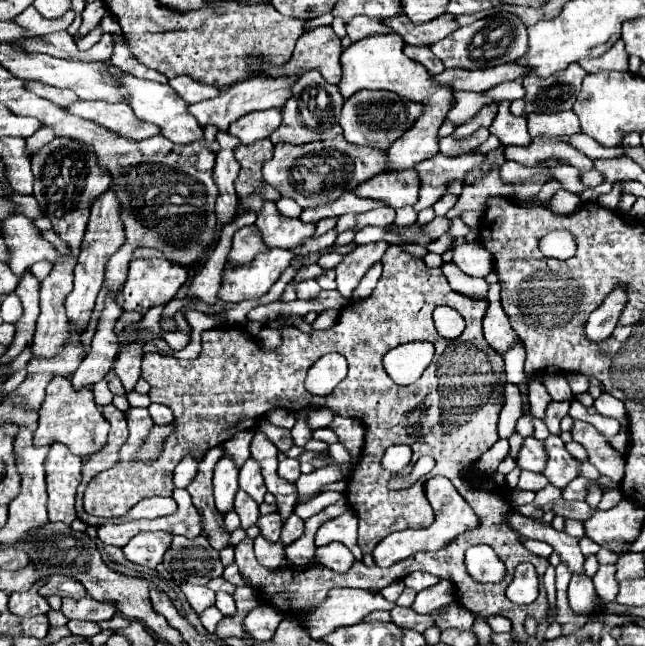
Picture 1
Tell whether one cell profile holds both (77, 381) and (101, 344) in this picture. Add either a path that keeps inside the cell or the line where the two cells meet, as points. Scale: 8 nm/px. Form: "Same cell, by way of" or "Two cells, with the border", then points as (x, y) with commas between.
Same cell, by way of (93, 363)

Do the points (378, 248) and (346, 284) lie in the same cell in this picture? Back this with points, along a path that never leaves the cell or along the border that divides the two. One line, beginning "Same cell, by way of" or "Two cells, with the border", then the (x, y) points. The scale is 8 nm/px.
Same cell, by way of (358, 269)

